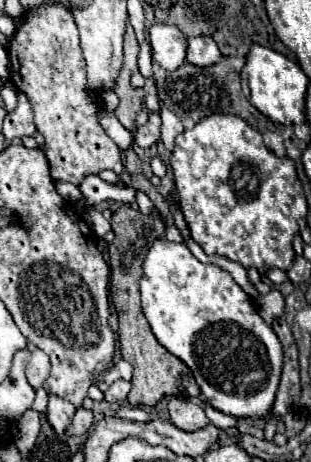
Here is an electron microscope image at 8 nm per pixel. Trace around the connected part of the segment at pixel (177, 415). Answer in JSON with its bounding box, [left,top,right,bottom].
[169,398,209,432]

